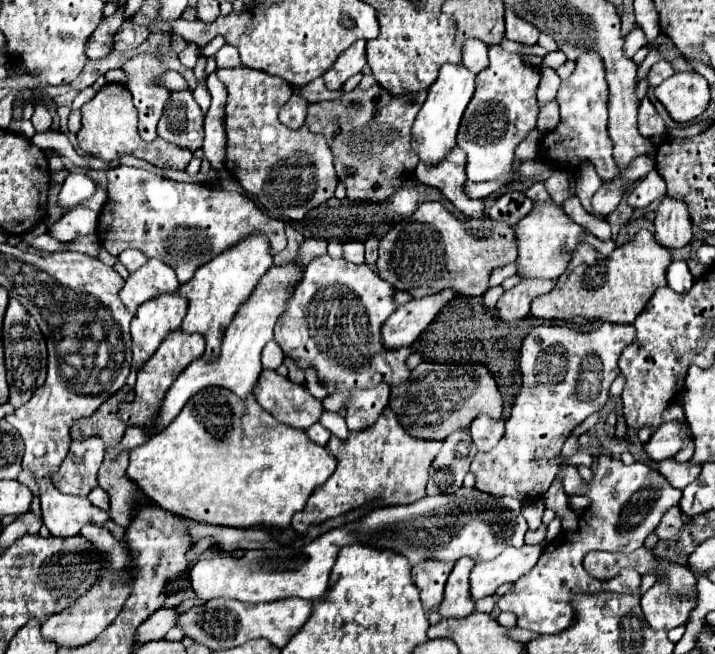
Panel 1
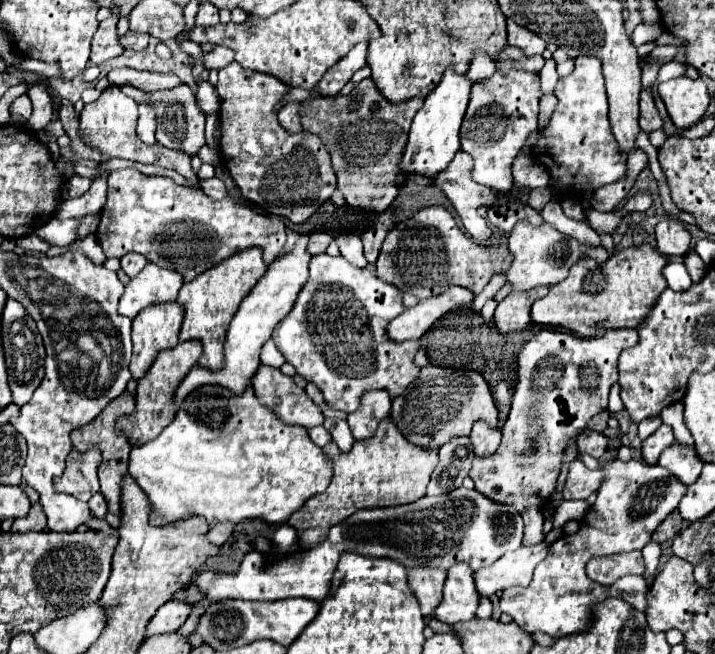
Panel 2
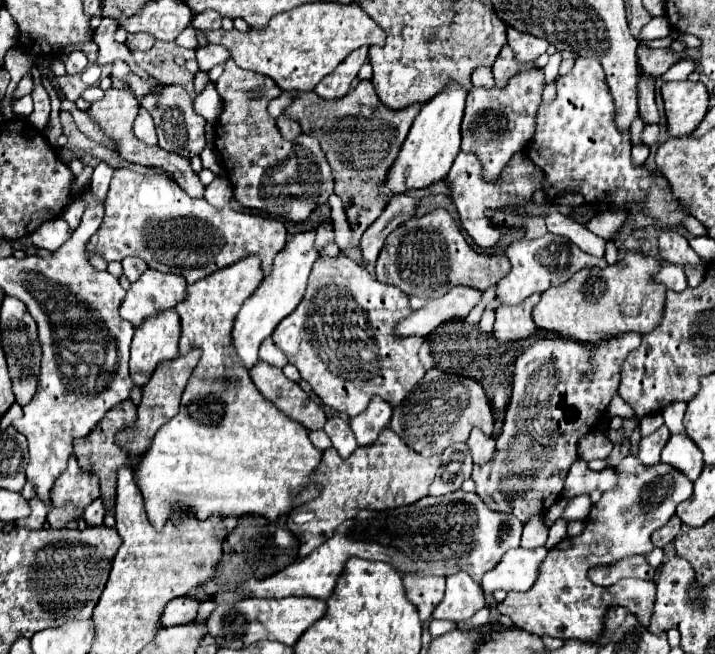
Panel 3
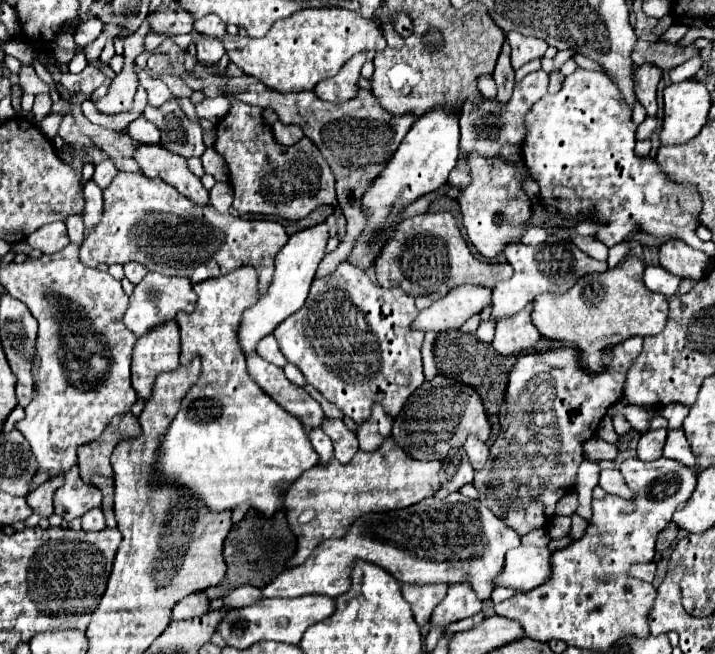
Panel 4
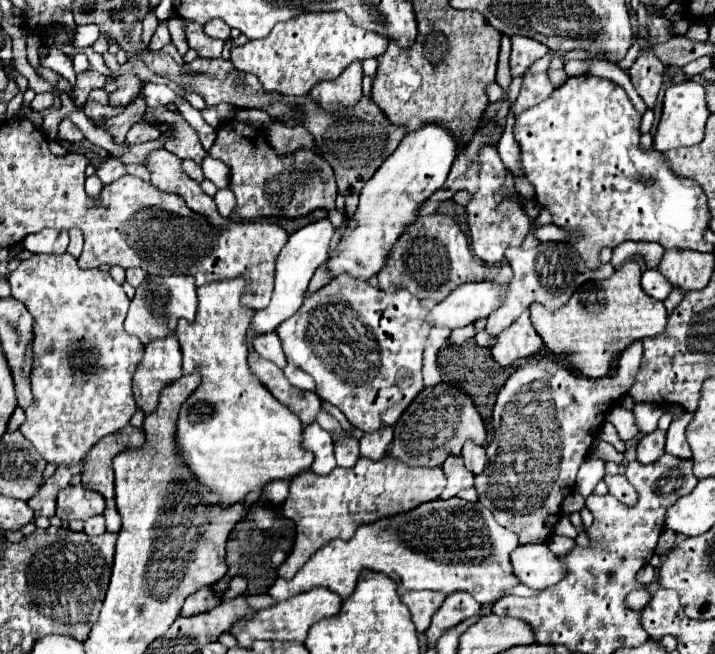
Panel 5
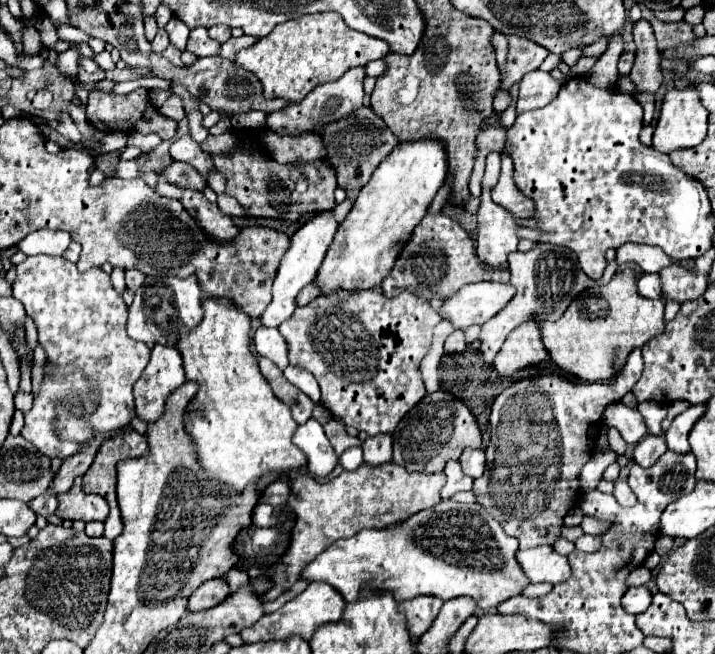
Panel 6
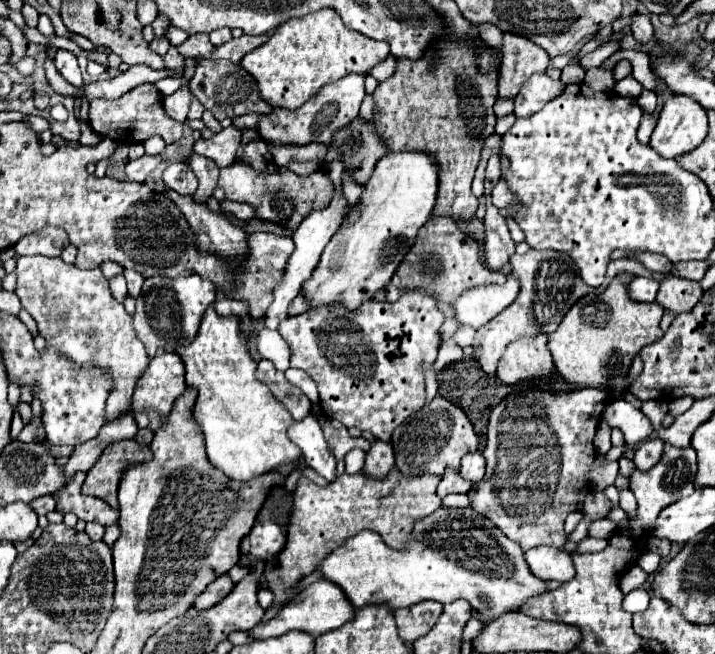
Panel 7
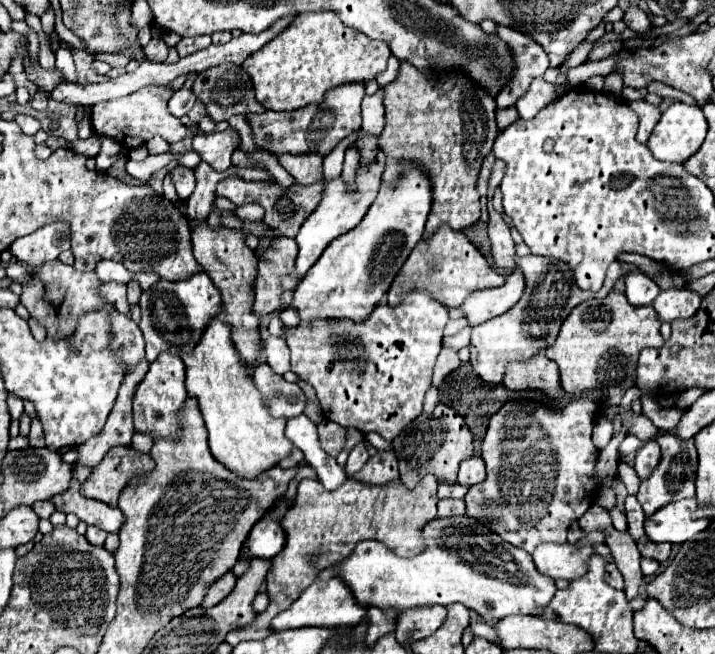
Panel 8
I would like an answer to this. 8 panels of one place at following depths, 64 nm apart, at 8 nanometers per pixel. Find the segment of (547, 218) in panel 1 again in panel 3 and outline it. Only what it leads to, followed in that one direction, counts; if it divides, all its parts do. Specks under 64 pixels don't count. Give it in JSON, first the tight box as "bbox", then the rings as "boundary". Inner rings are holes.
{"bbox":[496,232,608,306],"boundary":[[[550,232],[544,238],[538,238],[538,240],[520,238],[520,240],[512,242],[508,246],[508,250],[506,250],[506,256],[508,256],[510,264],[512,264],[512,272],[496,284],[496,298],[500,300],[502,306],[516,306],[534,292],[544,292],[550,286],[562,286],[564,282],[568,282],[582,268],[588,268],[588,266],[590,268],[592,266],[606,268],[608,266],[604,258],[590,256],[590,254],[582,252],[568,238],[550,234]]]}

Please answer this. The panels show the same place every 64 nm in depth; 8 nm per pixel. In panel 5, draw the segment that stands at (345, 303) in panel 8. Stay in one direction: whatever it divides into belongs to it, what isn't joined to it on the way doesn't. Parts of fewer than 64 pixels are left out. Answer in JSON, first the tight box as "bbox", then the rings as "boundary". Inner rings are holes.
{"bbox":[328,124,456,282],"boundary":[[[426,124],[406,134],[400,146],[390,154],[390,158],[386,158],[386,162],[362,188],[360,204],[352,220],[348,220],[348,226],[338,246],[328,256],[330,278],[350,274],[352,278],[366,282],[372,276],[378,276],[396,240],[418,218],[422,202],[428,200],[446,182],[454,158],[456,158],[454,136],[442,126]]]}

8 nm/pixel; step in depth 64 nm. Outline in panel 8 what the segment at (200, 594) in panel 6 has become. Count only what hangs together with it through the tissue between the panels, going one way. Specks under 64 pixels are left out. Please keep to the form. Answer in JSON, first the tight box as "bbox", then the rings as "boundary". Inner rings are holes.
{"bbox":[202,572,238,608],"boundary":[[[228,572],[228,574],[224,574],[222,578],[218,578],[218,580],[208,588],[208,594],[206,594],[204,602],[202,602],[202,608],[210,608],[210,606],[222,602],[222,600],[232,592],[236,580],[238,580],[238,578],[236,578],[234,572]]]}

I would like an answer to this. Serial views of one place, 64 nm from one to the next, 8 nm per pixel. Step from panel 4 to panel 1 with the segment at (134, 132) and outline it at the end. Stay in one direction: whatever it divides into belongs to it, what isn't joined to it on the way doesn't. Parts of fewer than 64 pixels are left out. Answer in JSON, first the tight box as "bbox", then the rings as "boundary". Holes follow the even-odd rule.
{"bbox":[124,54,170,142],"boundary":[[[142,54],[126,62],[124,70],[128,74],[126,88],[132,92],[134,106],[138,108],[138,114],[140,114],[138,132],[142,140],[152,142],[156,138],[156,124],[158,124],[158,118],[162,116],[162,106],[170,96],[170,92],[166,88],[160,88],[154,80],[160,74],[164,74],[166,68],[152,54]]]}

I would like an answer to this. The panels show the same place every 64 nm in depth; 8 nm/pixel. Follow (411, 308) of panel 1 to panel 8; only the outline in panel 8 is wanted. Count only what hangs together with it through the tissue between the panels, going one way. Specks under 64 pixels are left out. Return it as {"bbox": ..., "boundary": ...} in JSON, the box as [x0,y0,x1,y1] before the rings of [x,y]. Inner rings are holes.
{"bbox":[462,270,526,326],"boundary":[[[514,270],[508,276],[504,286],[472,294],[462,306],[462,310],[466,314],[466,320],[472,326],[476,326],[480,322],[486,322],[494,316],[500,316],[500,314],[508,312],[520,300],[520,296],[524,292],[524,286],[526,286],[524,274],[520,270]]]}

